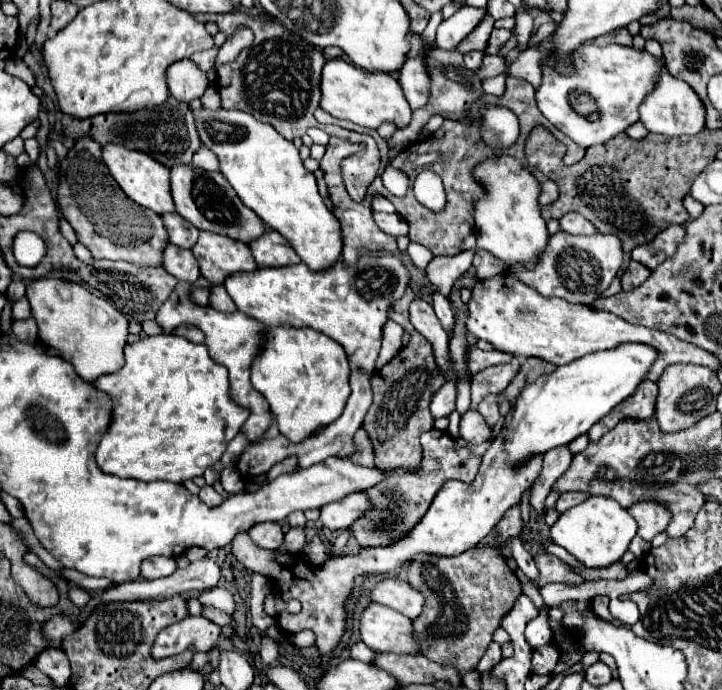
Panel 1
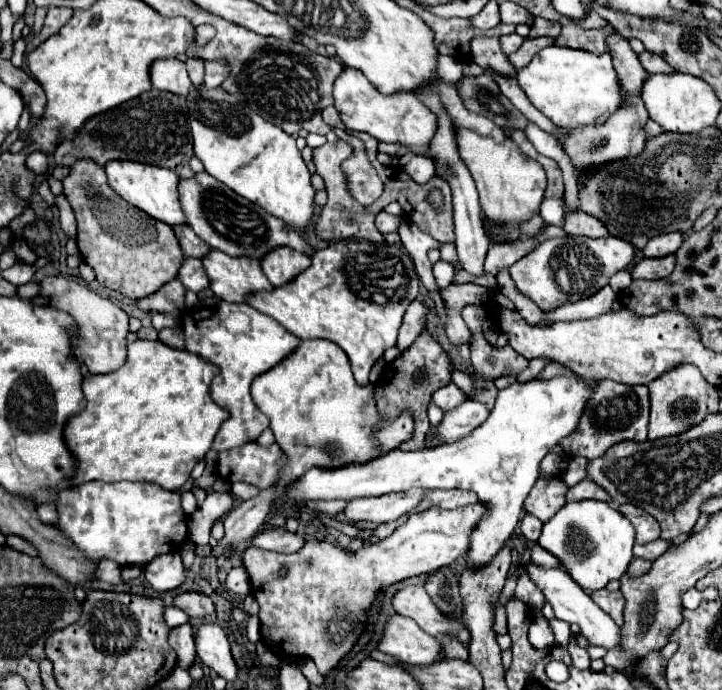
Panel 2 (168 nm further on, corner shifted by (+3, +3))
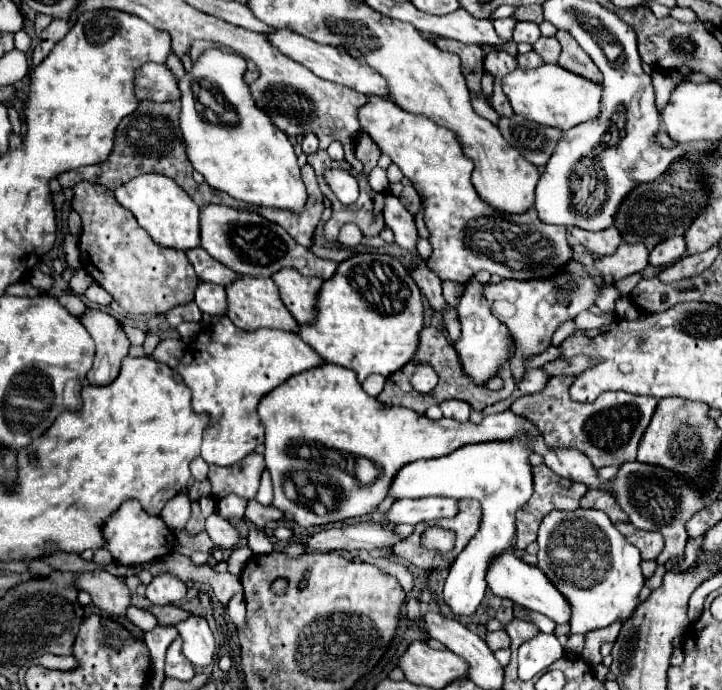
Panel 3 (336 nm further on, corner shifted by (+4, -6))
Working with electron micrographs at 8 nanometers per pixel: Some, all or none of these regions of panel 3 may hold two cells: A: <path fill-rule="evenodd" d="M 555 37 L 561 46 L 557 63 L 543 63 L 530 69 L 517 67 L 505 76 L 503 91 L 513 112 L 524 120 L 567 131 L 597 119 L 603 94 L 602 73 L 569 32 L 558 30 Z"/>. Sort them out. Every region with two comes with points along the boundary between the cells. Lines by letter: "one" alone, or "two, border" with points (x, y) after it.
A: two, border (555, 63), (578, 74), (601, 83)

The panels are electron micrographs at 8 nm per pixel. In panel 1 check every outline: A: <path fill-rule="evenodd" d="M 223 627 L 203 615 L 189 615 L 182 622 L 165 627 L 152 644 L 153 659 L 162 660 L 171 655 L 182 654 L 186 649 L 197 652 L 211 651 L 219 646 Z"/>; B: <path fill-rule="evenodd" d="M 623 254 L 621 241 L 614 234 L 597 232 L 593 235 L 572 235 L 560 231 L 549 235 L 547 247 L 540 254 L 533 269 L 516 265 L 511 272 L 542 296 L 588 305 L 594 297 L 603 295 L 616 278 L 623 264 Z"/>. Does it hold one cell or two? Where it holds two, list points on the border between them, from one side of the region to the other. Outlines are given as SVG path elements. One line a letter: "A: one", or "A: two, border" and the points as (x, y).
A: one
B: one

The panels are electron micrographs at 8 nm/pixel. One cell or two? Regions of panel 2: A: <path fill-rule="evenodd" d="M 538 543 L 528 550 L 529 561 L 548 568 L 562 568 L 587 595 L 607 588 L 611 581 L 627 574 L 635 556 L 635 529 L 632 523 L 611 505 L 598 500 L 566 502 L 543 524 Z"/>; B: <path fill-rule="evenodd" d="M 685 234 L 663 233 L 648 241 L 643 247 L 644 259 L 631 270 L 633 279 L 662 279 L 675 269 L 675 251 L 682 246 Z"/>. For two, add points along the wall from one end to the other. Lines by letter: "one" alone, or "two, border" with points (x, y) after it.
A: two, border (538, 542), (555, 558), (560, 567)
B: two, border (674, 254), (659, 256), (644, 258)

